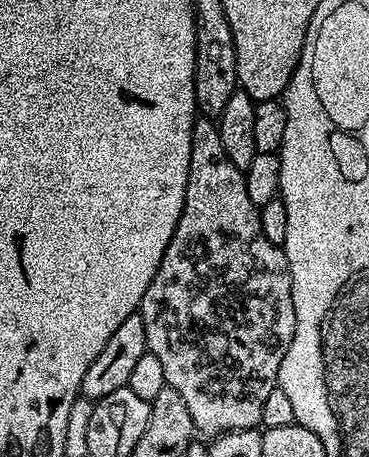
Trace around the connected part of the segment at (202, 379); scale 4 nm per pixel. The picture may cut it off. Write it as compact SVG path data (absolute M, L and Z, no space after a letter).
M199 117L193 122L191 165L179 225L167 245L167 253L163 253L163 261L151 285L147 285L147 293L143 293L139 313L143 317L143 329L147 333L148 354L159 357L159 362L163 364L166 387L175 389L175 393L179 393L179 397L187 401L187 413L191 413L193 426L200 434L202 431L203 434L209 435L208 437L216 437L225 435L228 431L251 431L260 424L263 417L263 401L267 401L271 389L277 386L279 365L283 365L283 357L291 345L291 337L295 337L295 301L291 297L291 273L284 250L278 244L267 241L267 237L263 237L261 213L251 201L251 196L247 194L245 172L231 165L231 157L227 157L227 152L223 149L223 140L219 138L219 129L212 118Z

